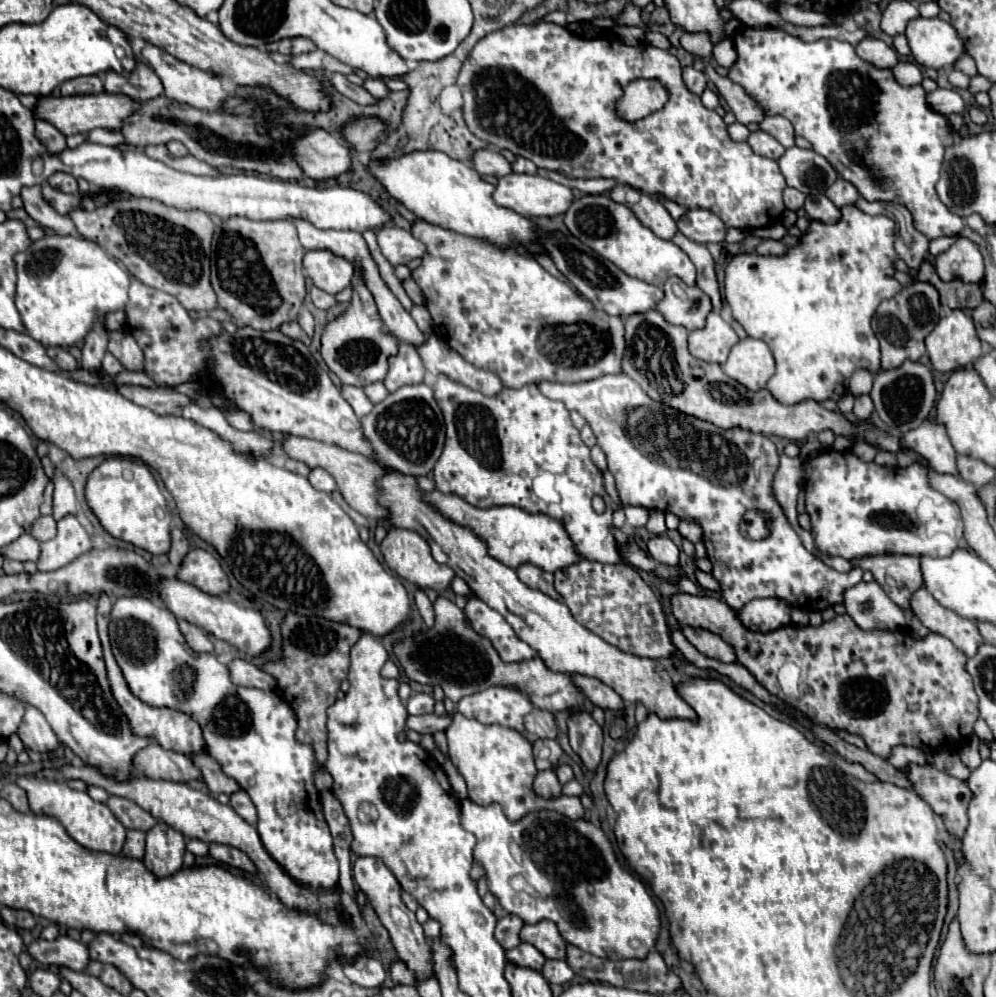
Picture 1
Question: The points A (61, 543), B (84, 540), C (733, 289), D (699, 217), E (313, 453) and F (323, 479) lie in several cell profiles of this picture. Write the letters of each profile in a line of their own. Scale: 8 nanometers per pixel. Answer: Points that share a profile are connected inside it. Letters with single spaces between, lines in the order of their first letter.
A B
C
D
E
F

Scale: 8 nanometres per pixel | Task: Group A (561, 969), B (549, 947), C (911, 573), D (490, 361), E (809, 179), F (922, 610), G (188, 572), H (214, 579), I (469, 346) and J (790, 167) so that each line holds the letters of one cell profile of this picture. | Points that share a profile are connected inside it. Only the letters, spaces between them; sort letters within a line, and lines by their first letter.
A
B
C
D I
E J
F
G H

